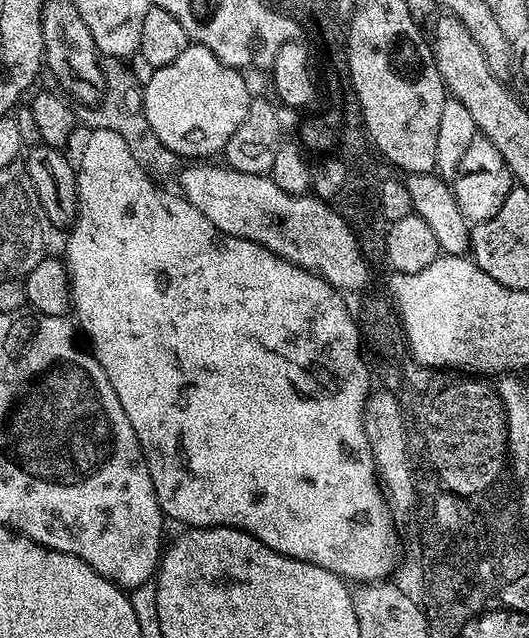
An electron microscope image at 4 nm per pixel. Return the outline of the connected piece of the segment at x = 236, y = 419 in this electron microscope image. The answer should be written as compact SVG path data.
M118 128L95 129L88 135L87 150L77 161L77 174L78 216L69 229L71 238L67 241L65 256L67 273L71 276L73 313L79 316L78 328L87 332L90 348L105 375L109 375L109 383L113 383L113 391L117 391L125 415L129 415L129 423L133 423L164 518L171 520L172 517L183 527L196 529L213 529L216 525L242 529L265 543L265 547L286 557L325 567L325 571L333 571L333 575L348 583L390 578L399 561L399 537L391 522L393 510L387 504L379 474L375 472L373 451L363 426L363 412L373 392L373 373L363 362L361 334L356 318L351 318L343 302L344 294L317 274L281 259L249 239L228 237L219 232L186 197L178 192L170 193L167 187L147 174Z

